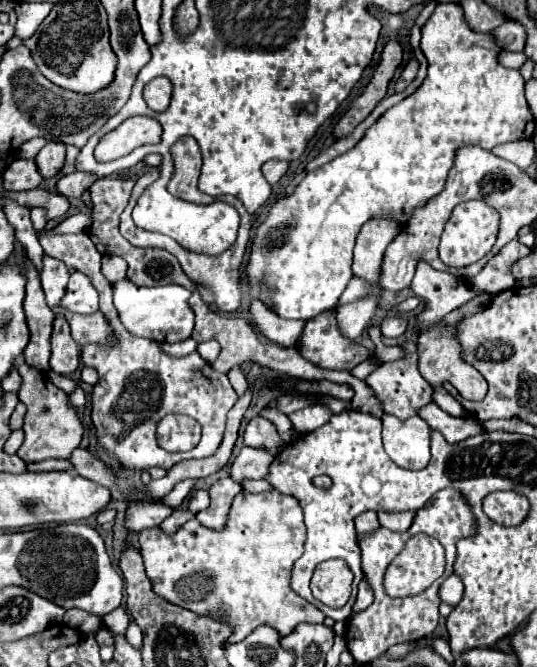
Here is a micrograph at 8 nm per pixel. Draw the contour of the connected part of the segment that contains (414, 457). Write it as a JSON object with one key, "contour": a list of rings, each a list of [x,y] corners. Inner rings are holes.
{"contour":[[[384,414],[382,441],[387,455],[405,469],[423,469],[431,459],[431,433],[433,429],[419,415],[405,421]]]}

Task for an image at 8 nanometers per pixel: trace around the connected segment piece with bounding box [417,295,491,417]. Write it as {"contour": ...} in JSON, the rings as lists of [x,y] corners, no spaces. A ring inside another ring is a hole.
{"contour":[[[483,295],[481,299],[477,299],[477,303],[467,303],[465,309],[459,307],[459,311],[451,311],[449,315],[445,315],[445,319],[443,319],[441,323],[437,323],[437,325],[431,327],[429,331],[421,333],[421,335],[419,335],[419,341],[417,341],[417,343],[419,343],[419,371],[421,371],[423,379],[429,381],[431,387],[433,387],[433,401],[435,401],[443,411],[447,411],[447,413],[453,415],[453,417],[463,415],[463,407],[443,389],[443,383],[445,383],[445,381],[453,383],[453,387],[455,387],[465,399],[481,401],[481,399],[487,395],[487,381],[483,379],[483,375],[481,375],[475,367],[469,367],[469,365],[461,359],[461,351],[459,351],[459,347],[457,347],[457,339],[453,337],[453,329],[455,329],[455,325],[457,325],[457,319],[481,311],[481,307],[485,307],[485,303],[487,303],[489,299],[491,299],[489,295]]]}

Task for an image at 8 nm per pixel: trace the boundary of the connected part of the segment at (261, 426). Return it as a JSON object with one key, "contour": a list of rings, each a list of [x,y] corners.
{"contour":[[[260,416],[247,423],[243,439],[245,439],[245,445],[249,445],[249,447],[269,447],[269,451],[273,451],[275,455],[283,447],[283,441],[279,439],[273,423]]]}

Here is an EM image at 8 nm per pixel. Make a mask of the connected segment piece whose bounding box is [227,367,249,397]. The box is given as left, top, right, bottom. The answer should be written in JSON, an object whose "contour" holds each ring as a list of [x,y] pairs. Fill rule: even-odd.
{"contour":[[[233,367],[227,375],[229,375],[229,381],[231,381],[233,389],[237,391],[237,395],[243,397],[243,395],[245,395],[245,389],[249,389],[249,383],[247,383],[247,379],[245,379],[241,367]]]}

